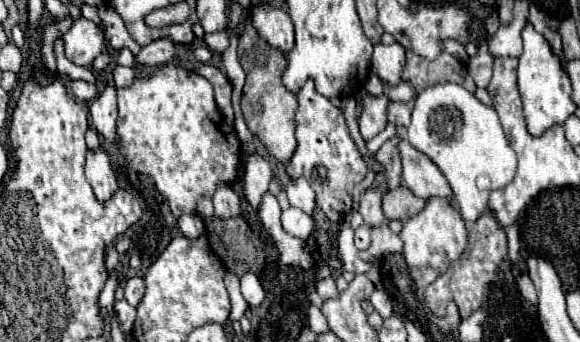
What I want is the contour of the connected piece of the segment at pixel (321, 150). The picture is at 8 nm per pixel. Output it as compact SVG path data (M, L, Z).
M307 79L303 89L297 93L297 101L299 101L295 117L297 149L287 165L287 175L291 179L299 179L303 175L315 189L317 205L321 207L321 211L331 221L341 223L351 211L351 193L355 185L359 185L365 179L367 165L349 135L341 109L337 109L327 97L319 95L311 79Z

